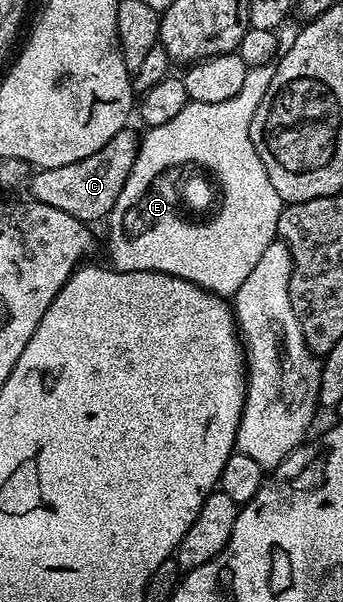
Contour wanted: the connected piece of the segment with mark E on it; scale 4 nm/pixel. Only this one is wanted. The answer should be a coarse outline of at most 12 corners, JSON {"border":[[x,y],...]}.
{"border":[[275,67],[148,128],[117,272],[231,298],[284,209],[250,122]]}

